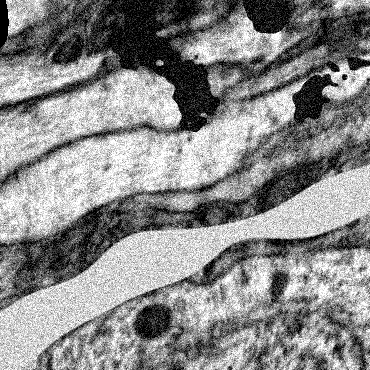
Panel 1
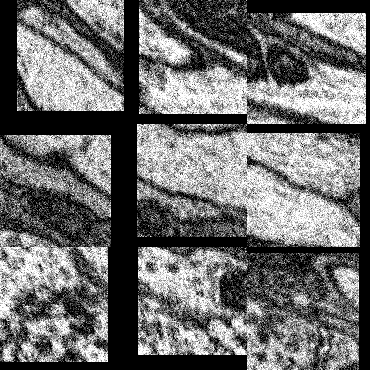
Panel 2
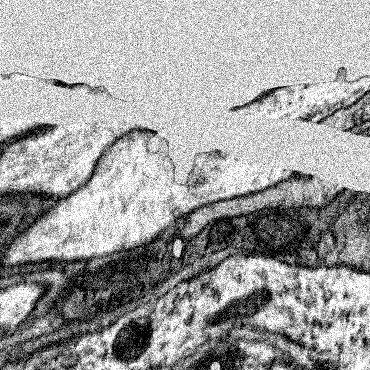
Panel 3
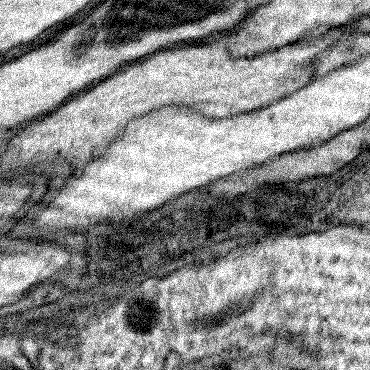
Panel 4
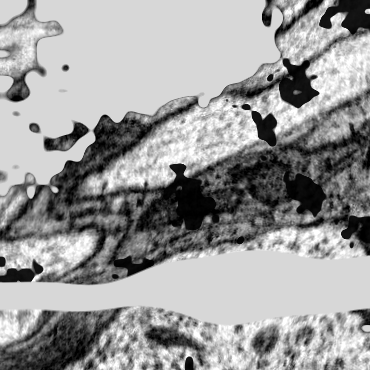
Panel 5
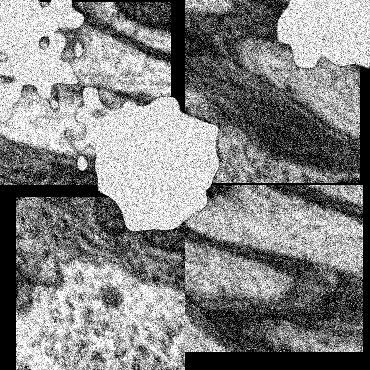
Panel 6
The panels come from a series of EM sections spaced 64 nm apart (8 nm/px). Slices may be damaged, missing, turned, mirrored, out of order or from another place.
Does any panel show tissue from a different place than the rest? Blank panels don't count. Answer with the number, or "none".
none

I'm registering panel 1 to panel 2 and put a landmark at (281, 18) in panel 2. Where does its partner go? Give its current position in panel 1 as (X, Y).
(74, 0)

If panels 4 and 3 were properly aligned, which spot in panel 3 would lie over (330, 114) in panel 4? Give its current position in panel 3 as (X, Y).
(328, 98)

